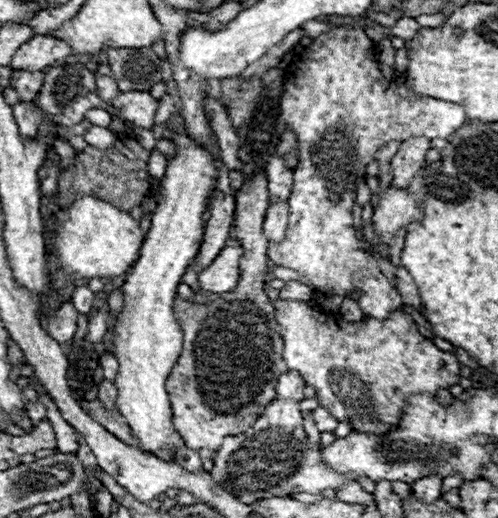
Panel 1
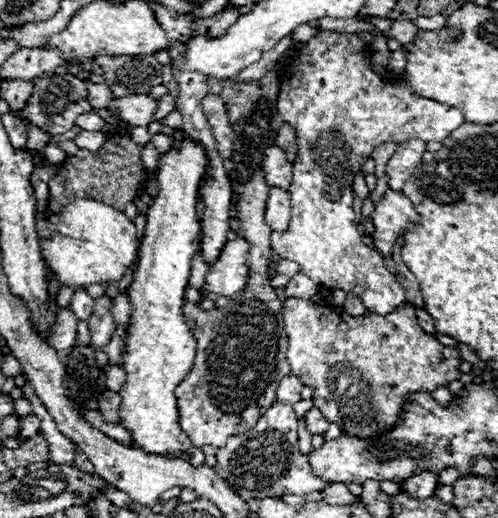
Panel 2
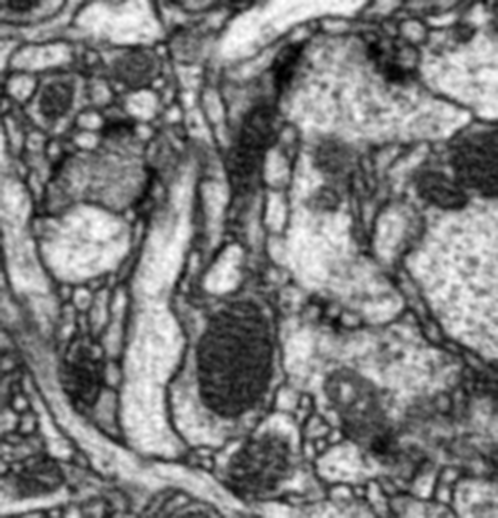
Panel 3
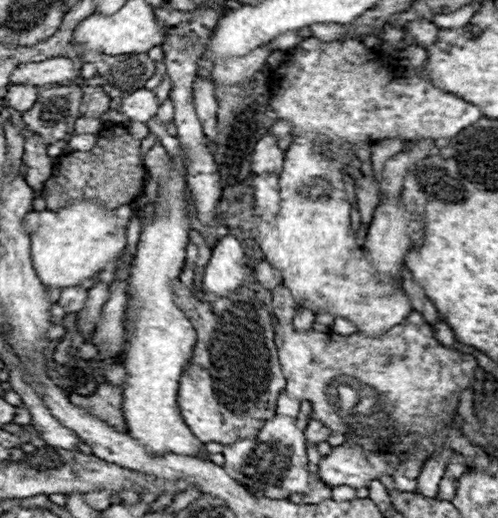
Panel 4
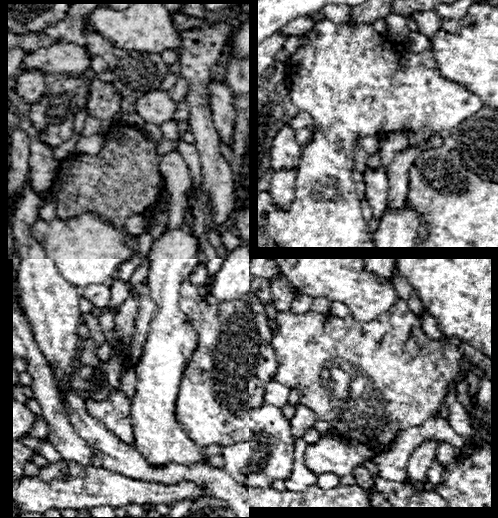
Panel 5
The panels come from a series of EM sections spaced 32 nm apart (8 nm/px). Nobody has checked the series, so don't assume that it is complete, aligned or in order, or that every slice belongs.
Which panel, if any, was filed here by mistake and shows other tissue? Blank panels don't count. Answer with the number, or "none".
none

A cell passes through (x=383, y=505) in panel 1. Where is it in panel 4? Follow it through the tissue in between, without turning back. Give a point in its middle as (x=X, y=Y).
(x=377, y=492)

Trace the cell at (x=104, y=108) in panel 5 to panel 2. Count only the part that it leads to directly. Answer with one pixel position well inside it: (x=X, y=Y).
(x=99, y=95)

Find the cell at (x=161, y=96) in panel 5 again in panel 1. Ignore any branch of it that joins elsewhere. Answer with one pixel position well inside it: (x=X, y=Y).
(x=140, y=108)

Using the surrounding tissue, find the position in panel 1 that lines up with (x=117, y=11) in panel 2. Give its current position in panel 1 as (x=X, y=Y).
(x=121, y=3)

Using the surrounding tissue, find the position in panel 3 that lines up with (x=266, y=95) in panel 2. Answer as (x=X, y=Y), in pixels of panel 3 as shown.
(x=265, y=94)

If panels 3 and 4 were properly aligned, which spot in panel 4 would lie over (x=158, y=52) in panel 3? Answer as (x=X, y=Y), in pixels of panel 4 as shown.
(x=152, y=54)

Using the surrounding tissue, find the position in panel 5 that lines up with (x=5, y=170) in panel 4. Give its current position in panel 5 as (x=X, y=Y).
(x=12, y=176)

